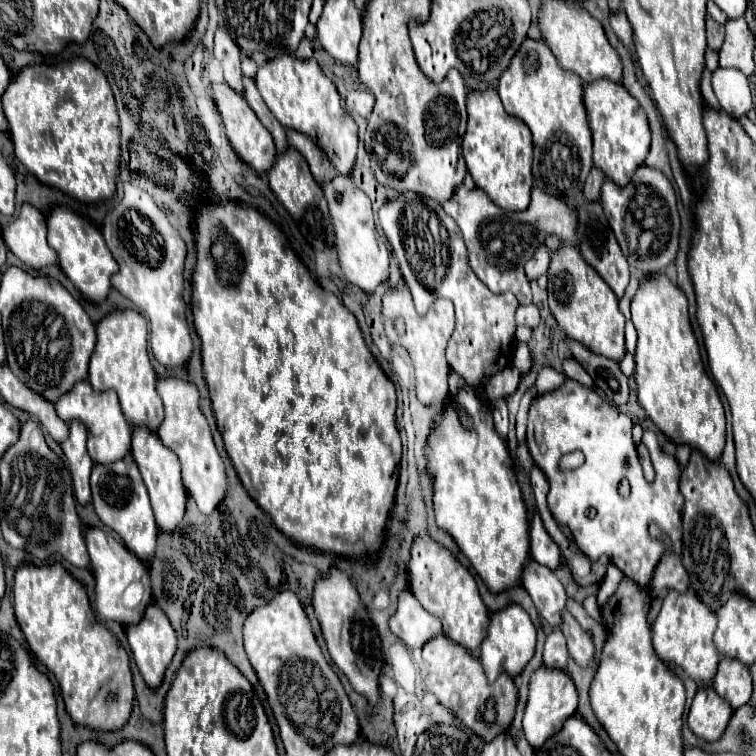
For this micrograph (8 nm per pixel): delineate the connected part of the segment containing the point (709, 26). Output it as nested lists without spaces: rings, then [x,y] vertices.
[[[708,16],[708,20],[706,20],[706,34],[708,34],[708,48],[718,52],[722,48],[722,42],[724,42],[724,26]]]

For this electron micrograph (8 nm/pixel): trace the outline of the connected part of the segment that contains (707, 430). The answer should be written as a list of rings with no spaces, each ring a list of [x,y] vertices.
[[[666,276],[644,278],[632,298],[632,322],[638,332],[634,378],[640,406],[674,444],[688,444],[708,460],[720,460],[726,442],[724,408],[714,382],[704,370],[684,292]]]

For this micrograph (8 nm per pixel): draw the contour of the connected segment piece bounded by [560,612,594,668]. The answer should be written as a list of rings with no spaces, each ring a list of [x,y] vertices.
[[[564,612],[562,616],[562,628],[560,628],[568,640],[568,652],[574,658],[574,662],[580,668],[586,668],[588,662],[594,658],[594,644],[586,630],[570,616],[570,612]]]

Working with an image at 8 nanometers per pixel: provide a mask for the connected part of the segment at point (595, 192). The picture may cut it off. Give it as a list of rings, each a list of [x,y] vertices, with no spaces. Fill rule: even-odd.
[[[592,168],[590,174],[588,174],[588,178],[586,178],[586,182],[584,182],[584,188],[582,188],[582,194],[584,194],[586,202],[600,200],[602,182],[604,182],[604,174],[600,174],[598,168]]]

